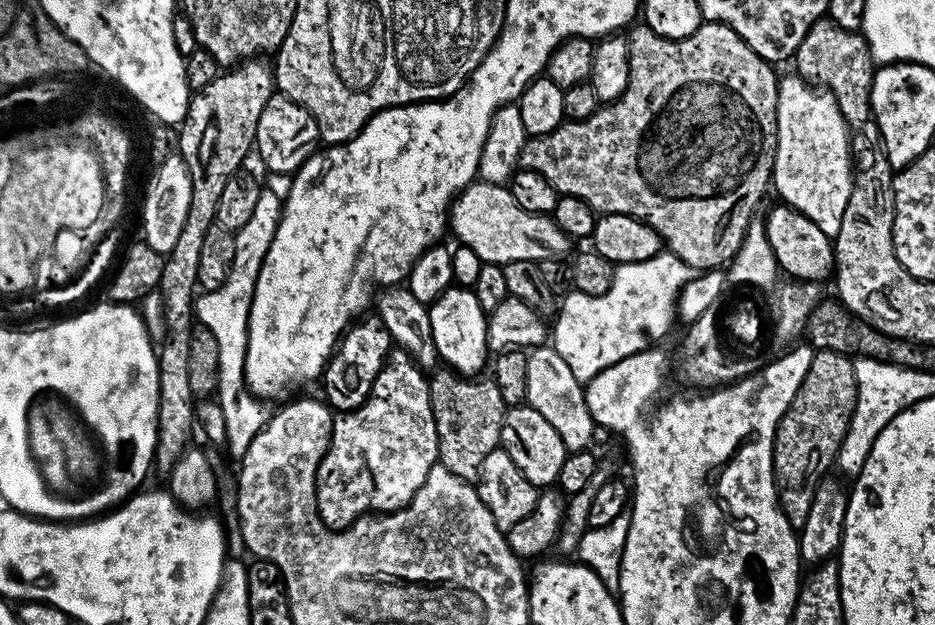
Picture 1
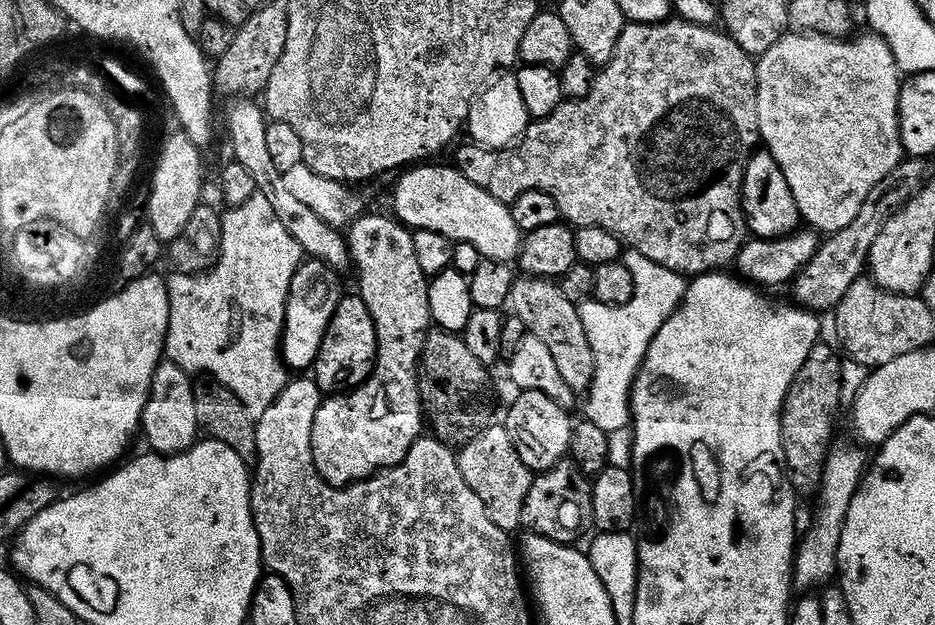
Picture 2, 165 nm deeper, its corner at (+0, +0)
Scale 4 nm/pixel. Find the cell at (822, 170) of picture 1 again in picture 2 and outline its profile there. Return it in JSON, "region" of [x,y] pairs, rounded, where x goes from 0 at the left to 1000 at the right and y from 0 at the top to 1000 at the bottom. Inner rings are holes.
{"region":[[[844,50],[809,96],[811,202],[816,235],[828,253],[828,259],[832,259],[832,266],[835,267],[836,278],[840,280],[841,291],[844,293],[849,323],[852,325],[852,336],[856,338],[857,354],[881,374],[901,368],[901,362],[905,362],[905,355],[910,355],[913,350],[913,342],[918,342],[918,334],[922,331],[922,323],[926,323],[926,310],[930,310],[930,304],[935,304],[935,298],[939,298],[939,291],[943,291],[943,285],[955,280],[959,274],[958,267],[963,262],[963,250],[968,248],[963,226],[963,184],[960,182],[965,117],[949,67],[936,54],[927,56],[899,61],[880,58],[878,51]]]}

